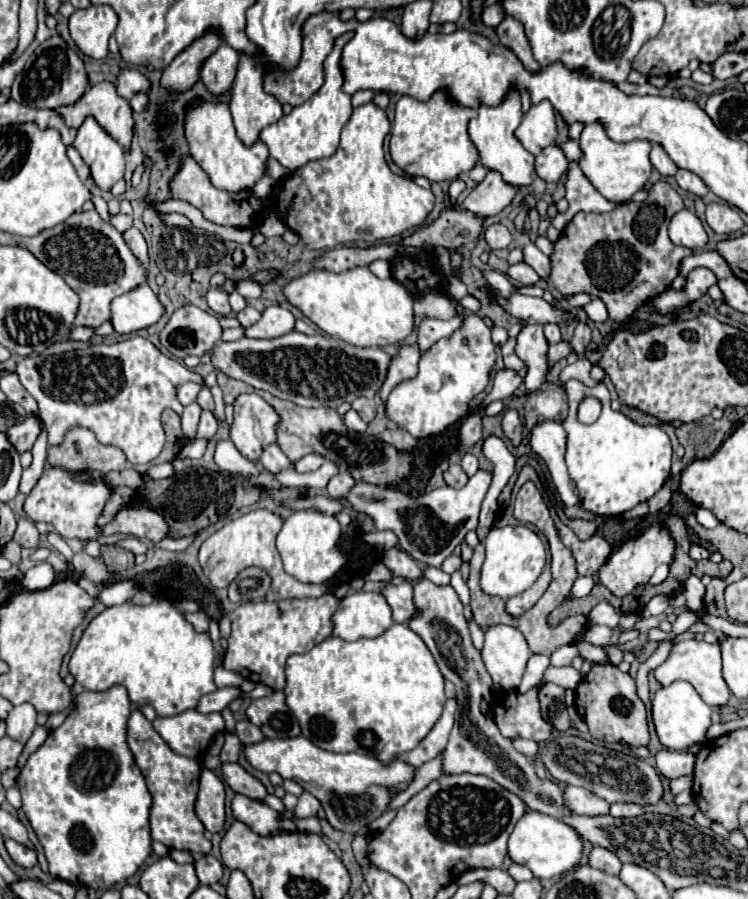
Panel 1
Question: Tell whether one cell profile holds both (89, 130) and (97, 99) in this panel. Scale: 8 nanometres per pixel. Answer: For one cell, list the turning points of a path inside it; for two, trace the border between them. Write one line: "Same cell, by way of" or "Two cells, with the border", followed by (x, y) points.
Two cells, with the border (77, 129), (83, 124), (87, 116), (94, 116), (95, 120), (108, 133), (111, 133), (111, 136), (114, 136), (115, 140), (118, 140), (124, 149)

